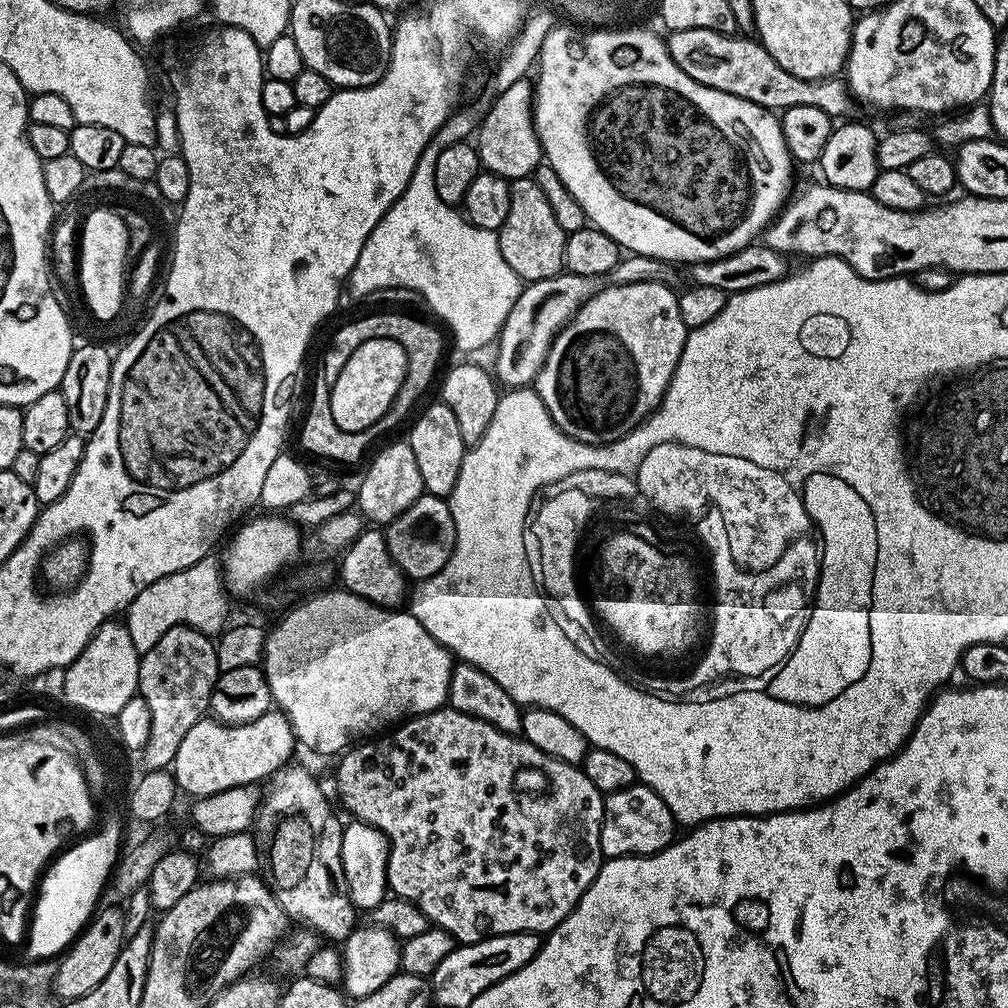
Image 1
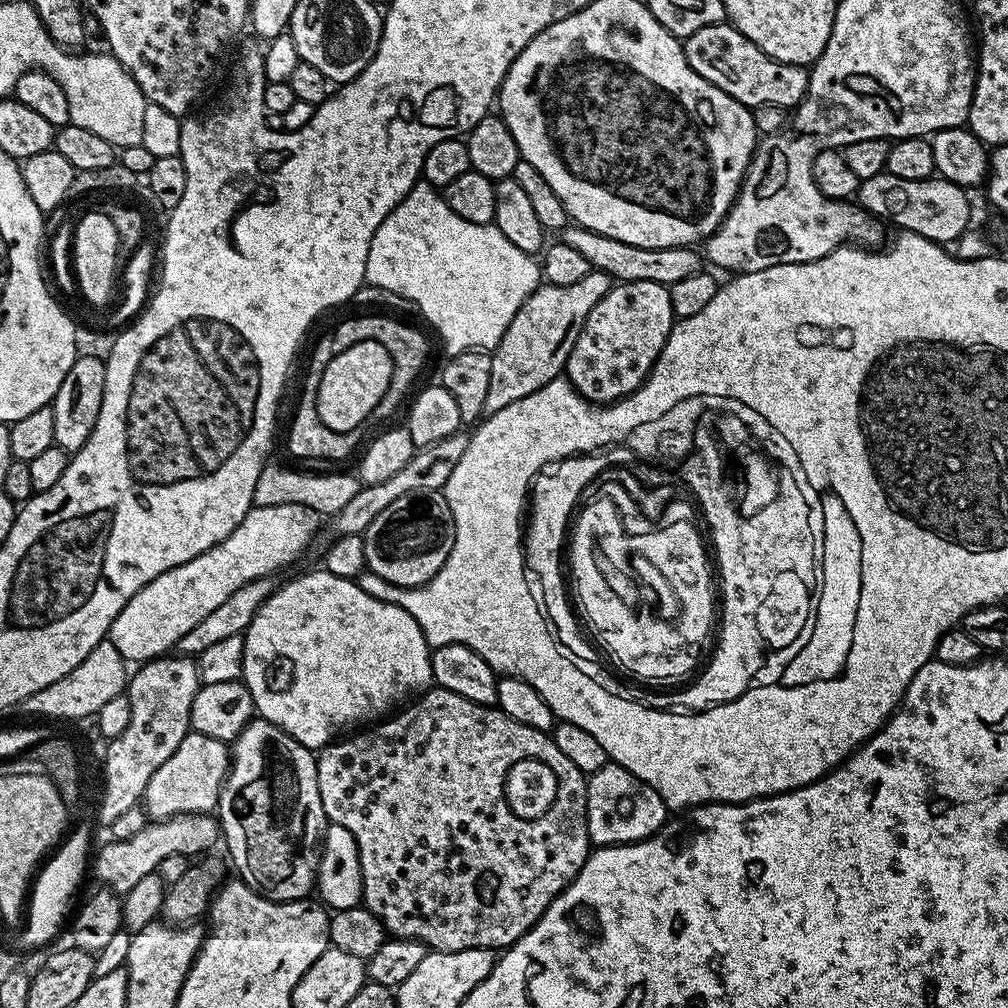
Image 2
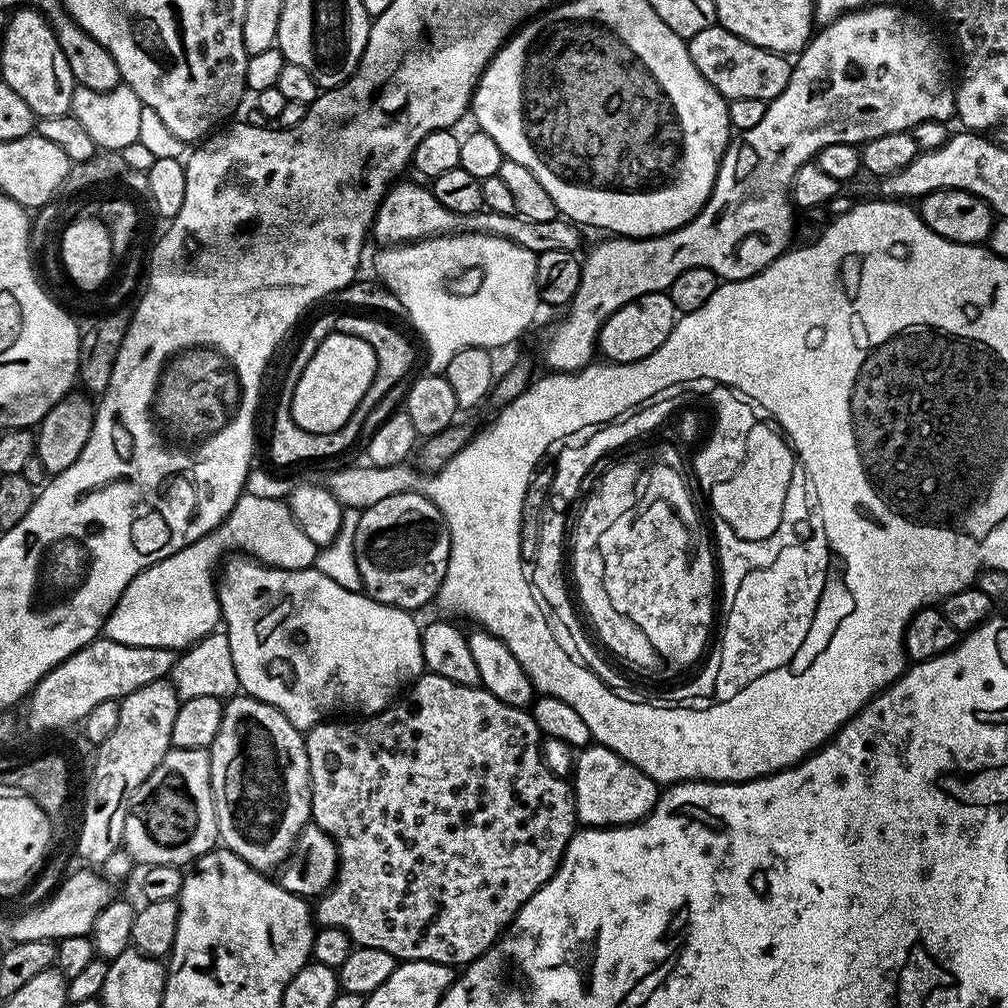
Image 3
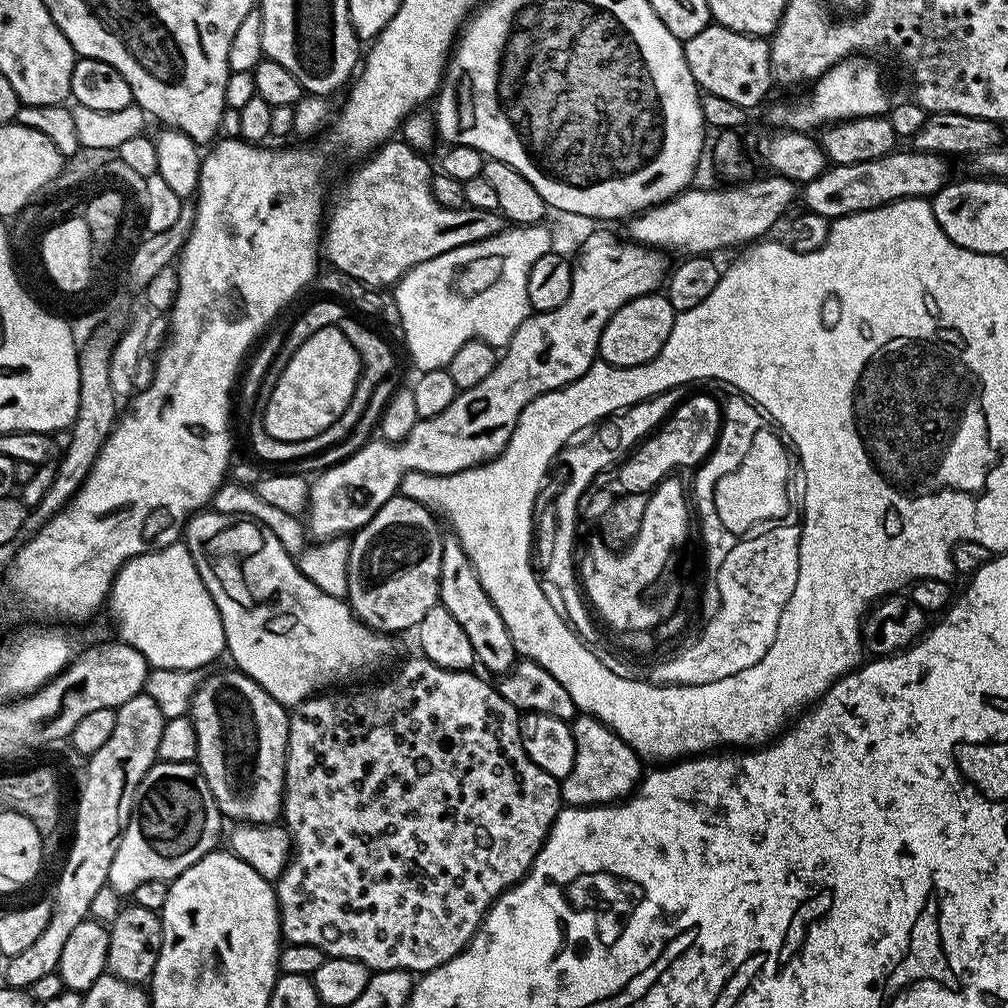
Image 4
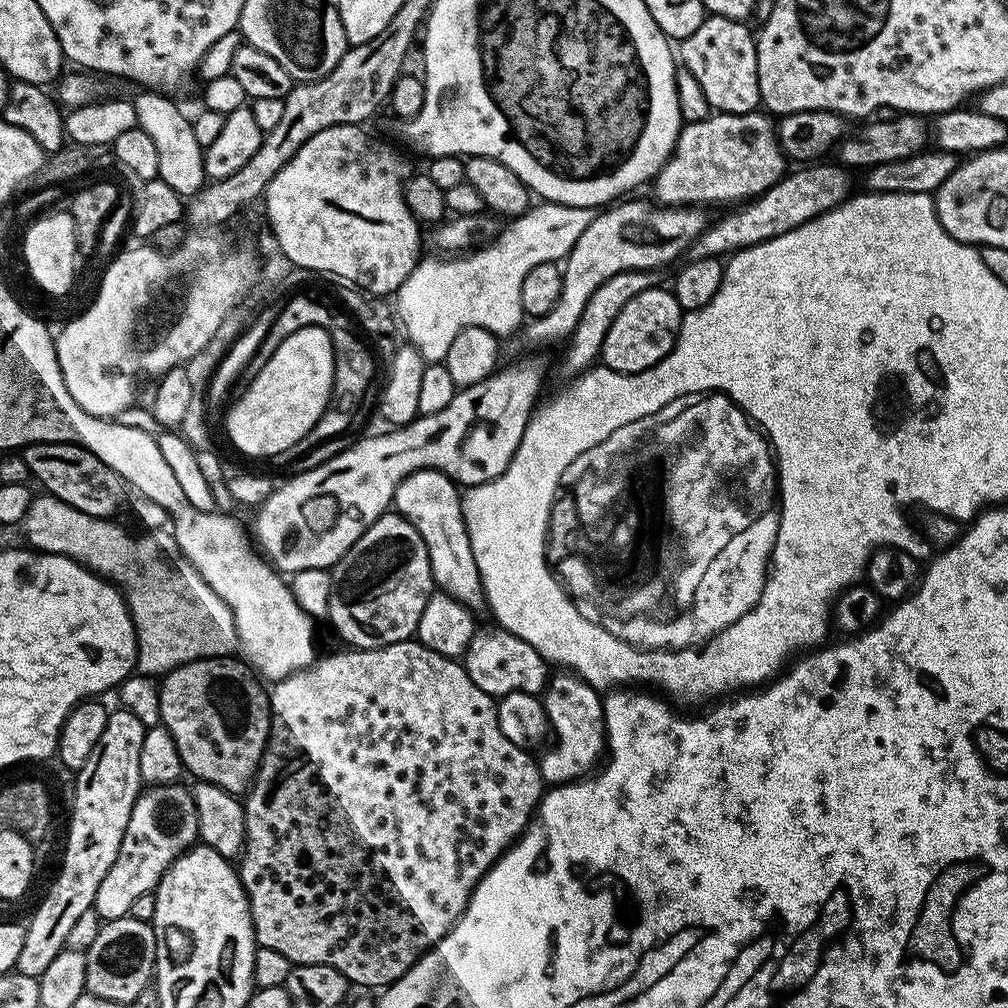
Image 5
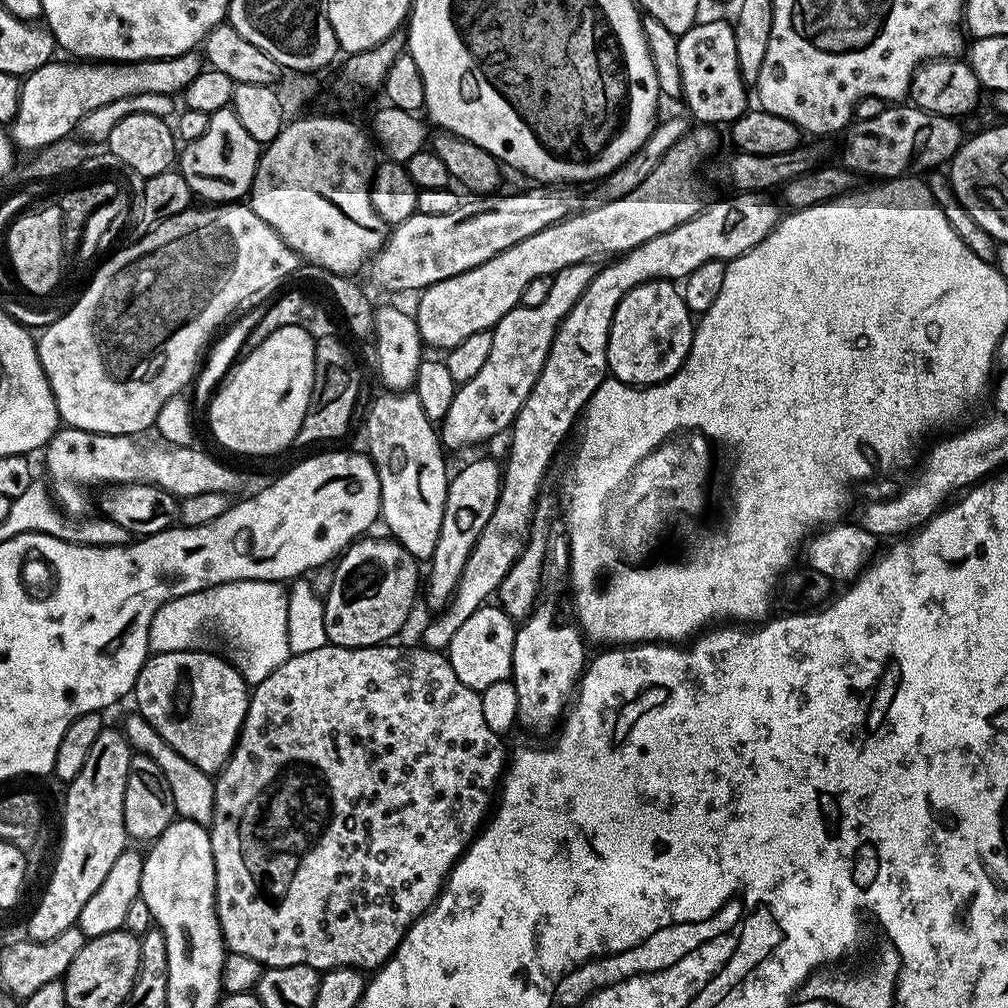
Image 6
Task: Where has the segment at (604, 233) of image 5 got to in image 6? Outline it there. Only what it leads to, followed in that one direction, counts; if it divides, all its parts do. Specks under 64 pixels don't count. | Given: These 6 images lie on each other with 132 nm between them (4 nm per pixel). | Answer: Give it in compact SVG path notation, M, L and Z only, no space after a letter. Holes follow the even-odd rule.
M595 263L566 266L566 270L551 277L550 294L546 294L542 306L511 308L501 320L491 328L490 354L482 365L482 370L470 378L470 382L459 385L454 402L438 428L441 445L445 449L468 448L480 444L499 432L511 429L522 402L530 394L546 358L558 326L570 314L574 302L582 298L582 290L590 286L598 271Z

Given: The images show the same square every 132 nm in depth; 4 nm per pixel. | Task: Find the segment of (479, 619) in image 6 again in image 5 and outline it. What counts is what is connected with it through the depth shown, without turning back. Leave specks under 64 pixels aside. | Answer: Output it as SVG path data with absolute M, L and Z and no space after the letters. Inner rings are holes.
M499 626L491 627L481 627L473 634L470 646L462 657L466 674L470 674L474 686L493 698L514 694L515 691L539 697L548 687L548 661L542 658L542 654L538 654L538 650L534 650L534 646L530 646L530 642L522 642L522 638Z

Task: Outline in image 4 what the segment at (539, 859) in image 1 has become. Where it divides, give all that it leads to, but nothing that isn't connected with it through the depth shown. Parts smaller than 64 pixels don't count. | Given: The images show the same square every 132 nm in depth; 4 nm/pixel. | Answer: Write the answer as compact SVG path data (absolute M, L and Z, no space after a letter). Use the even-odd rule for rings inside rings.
M416 654L413 660L406 661L393 674L392 680L377 688L344 692L341 696L317 694L291 709L282 820L292 833L295 855L274 884L276 905L280 907L280 931L287 943L318 946L325 957L350 958L354 962L362 962L373 973L402 970L423 974L458 955L480 929L484 915L492 909L493 902L532 869L532 863L562 807L560 780L535 765L523 749L521 713L510 706L506 698L502 698L499 687L492 685L491 688L483 680L483 675L475 676L474 673L472 670L446 670L430 662L424 655Z

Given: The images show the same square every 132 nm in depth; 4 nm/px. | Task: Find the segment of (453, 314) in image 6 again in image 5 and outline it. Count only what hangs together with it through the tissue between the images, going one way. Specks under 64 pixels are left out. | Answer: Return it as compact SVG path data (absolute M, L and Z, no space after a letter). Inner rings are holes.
M757 110L746 114L716 112L702 122L684 124L680 137L672 151L672 157L662 166L656 176L655 199L664 206L705 206L704 204L732 204L761 196L785 176L786 157L780 148L776 124L767 111Z

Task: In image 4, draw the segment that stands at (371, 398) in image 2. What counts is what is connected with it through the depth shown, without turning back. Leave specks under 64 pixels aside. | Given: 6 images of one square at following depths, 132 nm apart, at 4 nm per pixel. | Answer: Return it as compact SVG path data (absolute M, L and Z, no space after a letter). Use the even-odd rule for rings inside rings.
M328 325L315 331L302 346L293 351L285 368L277 376L270 402L262 409L265 430L272 438L290 443L309 440L322 434L322 430L329 428L346 410L359 377L360 359L354 346L350 346L350 338L346 338L346 334L342 334L342 330L336 325Z

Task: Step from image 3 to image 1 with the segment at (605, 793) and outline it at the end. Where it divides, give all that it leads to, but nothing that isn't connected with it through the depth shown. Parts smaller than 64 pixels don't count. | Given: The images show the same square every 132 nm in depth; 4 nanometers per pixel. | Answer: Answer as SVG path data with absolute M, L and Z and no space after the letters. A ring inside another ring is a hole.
M637 782L605 795L604 820L600 823L600 845L605 857L653 856L673 843L676 831L678 825L672 811L647 784Z

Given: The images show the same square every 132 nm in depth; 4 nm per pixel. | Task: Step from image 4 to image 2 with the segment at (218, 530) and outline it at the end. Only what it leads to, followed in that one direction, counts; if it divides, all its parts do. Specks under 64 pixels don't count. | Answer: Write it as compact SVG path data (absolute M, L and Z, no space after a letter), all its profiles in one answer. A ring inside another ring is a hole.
M327 570L319 571L308 572L305 576L290 581L289 584L281 583L272 596L266 598L266 602L258 610L258 614L254 614L250 626L243 634L244 667L242 679L254 698L259 719L268 720L274 726L286 730L286 734L290 734L290 738L302 742L302 746L313 750L328 747L329 744L333 743L334 738L341 734L348 734L361 726L383 721L397 706L403 705L405 701L417 694L427 692L434 684L432 653L428 647L428 640L422 634L418 622L414 622L414 618L410 618L410 614L406 614L406 610L402 610L396 604L389 604L378 598L370 598L370 594L366 594L366 590L362 590L355 579L347 580L341 576L335 576L333 572Z

